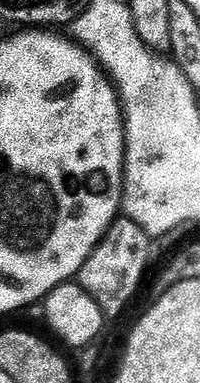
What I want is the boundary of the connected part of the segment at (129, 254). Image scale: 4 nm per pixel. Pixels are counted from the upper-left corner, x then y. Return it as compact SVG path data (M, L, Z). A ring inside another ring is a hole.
M124 216L118 217L77 271L76 281L88 292L91 300L99 304L106 319L119 317L128 308L129 301L136 296L145 278L145 269L149 266L149 242L151 235L143 232L139 224Z

